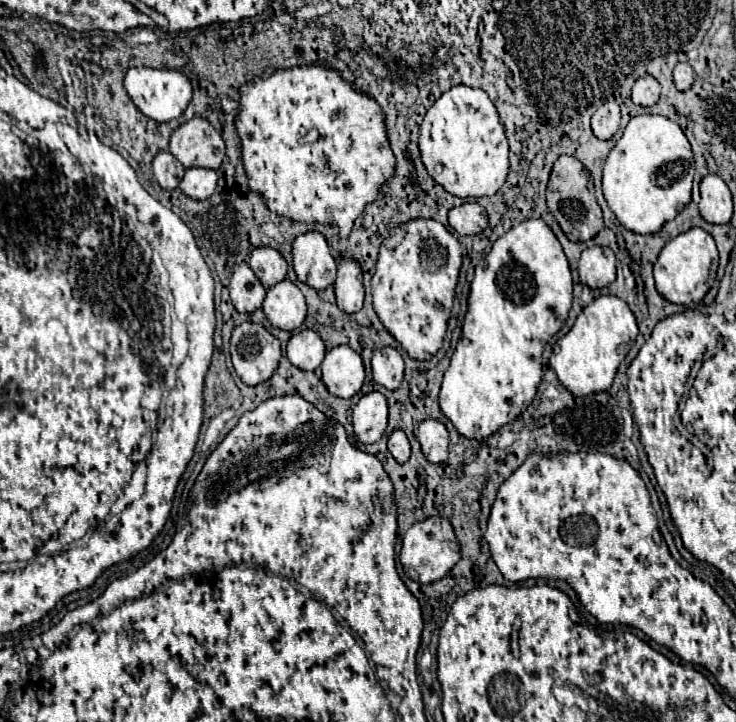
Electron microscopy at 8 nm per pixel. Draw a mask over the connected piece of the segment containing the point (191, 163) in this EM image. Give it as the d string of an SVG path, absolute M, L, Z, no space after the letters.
M192 117L172 131L170 153L186 167L218 169L224 159L224 139L204 117Z

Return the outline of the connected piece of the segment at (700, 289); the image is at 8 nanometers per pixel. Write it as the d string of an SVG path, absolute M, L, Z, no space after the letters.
M694 227L670 239L662 247L658 261L654 263L656 291L670 303L680 303L680 305L698 303L716 281L716 269L718 269L718 251L712 235L706 233L704 229Z

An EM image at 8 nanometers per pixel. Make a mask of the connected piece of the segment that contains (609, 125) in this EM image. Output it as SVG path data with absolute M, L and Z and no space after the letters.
M604 103L592 115L592 131L598 139L612 139L620 127L620 107L616 103Z

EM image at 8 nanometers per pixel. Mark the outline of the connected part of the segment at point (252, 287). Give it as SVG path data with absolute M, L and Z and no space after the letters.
M240 263L230 279L230 297L240 313L252 313L262 307L266 289L248 263Z

